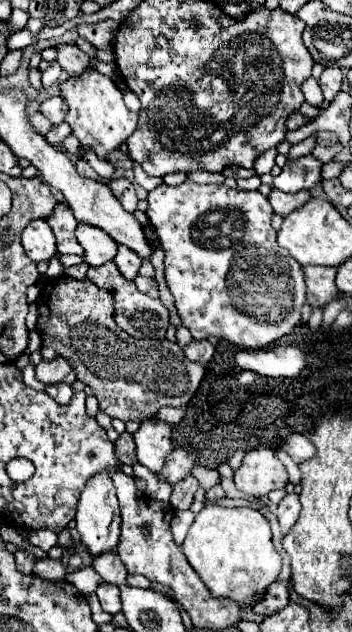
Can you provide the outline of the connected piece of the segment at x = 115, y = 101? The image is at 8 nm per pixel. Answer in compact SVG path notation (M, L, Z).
M87 70L81 78L69 78L61 84L61 96L69 106L65 122L73 128L73 134L85 148L91 148L97 156L107 158L111 152L119 150L127 136L137 128L137 112L131 112L121 96L115 82L97 70Z

